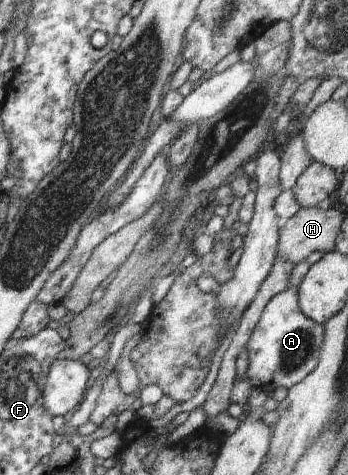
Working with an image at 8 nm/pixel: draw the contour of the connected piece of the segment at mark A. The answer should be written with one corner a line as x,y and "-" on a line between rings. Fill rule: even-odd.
289,287
268,301
254,329
248,349
248,371
253,388
269,393
280,387
290,390
301,383
318,365
320,349
324,342
325,328
311,321
302,313
298,303
298,288

